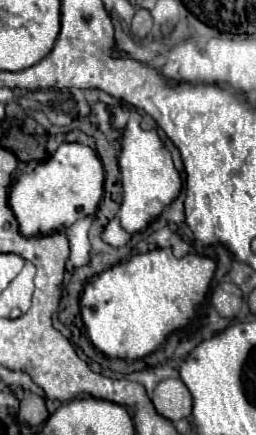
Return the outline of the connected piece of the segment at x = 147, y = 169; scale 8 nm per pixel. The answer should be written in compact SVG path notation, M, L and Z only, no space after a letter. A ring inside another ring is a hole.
M138 113L130 115L130 121L124 129L124 139L120 149L120 173L122 173L122 187L124 187L120 223L122 229L128 233L136 233L144 229L156 215L164 211L166 205L174 201L174 197L182 187L178 171L172 165L170 153L162 147L162 141L156 135L156 131L140 129Z

